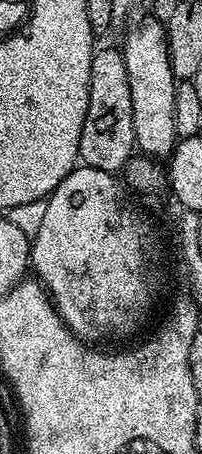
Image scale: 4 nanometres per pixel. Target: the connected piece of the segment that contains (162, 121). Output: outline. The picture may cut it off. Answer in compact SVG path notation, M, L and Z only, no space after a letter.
M141 20L125 36L127 82L131 82L131 118L135 122L136 147L150 158L167 158L177 145L175 130L175 90L179 83L169 61L169 38L164 23Z

